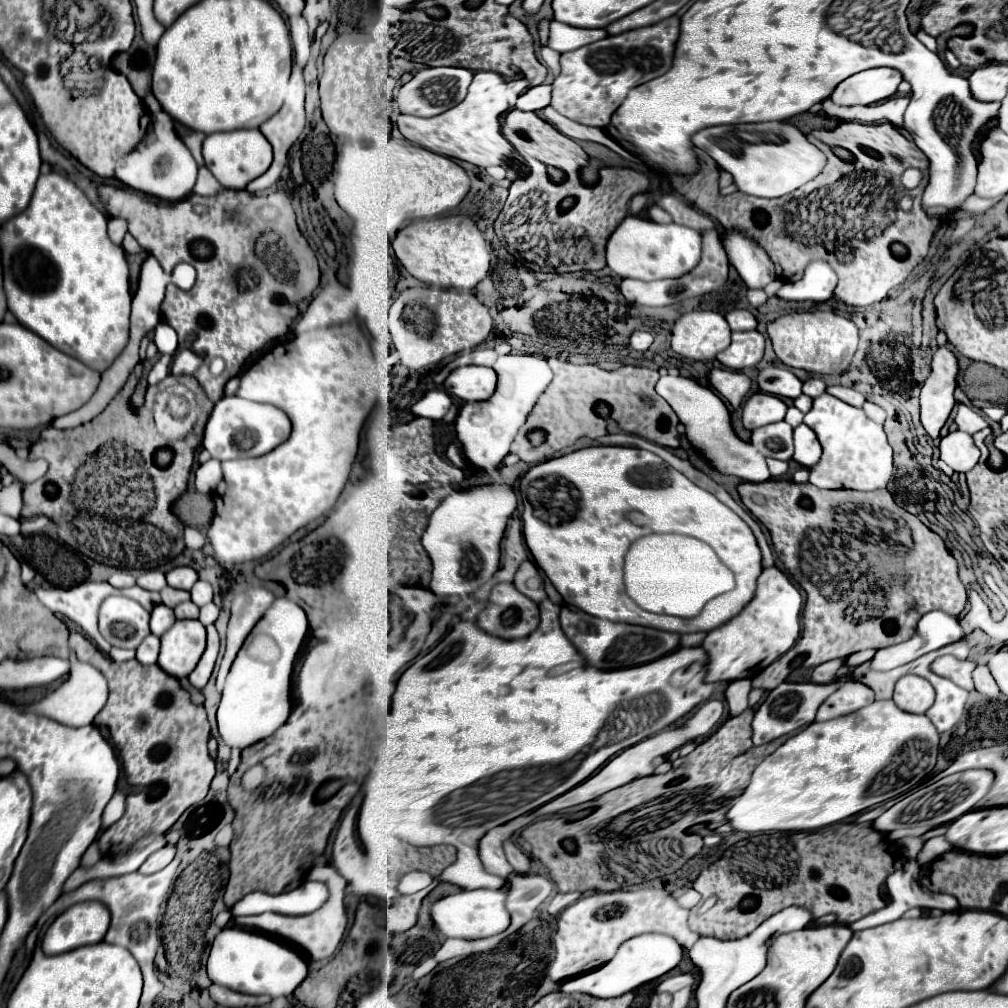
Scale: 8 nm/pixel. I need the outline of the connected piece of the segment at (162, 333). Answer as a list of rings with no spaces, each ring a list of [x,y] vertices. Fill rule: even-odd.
[[[159,323],[155,327],[153,341],[155,341],[159,353],[163,353],[163,355],[173,355],[177,349],[177,333],[167,323]]]

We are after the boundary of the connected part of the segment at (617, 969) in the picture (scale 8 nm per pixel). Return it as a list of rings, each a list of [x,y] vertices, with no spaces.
[[[645,933],[645,935],[637,935],[629,941],[625,941],[617,955],[605,963],[603,967],[589,971],[585,975],[573,977],[569,981],[565,981],[561,985],[563,993],[585,993],[591,997],[599,997],[599,999],[611,999],[611,997],[621,997],[629,991],[635,991],[637,987],[659,979],[661,975],[669,973],[671,969],[675,969],[679,965],[683,957],[683,947],[669,935],[659,935],[659,933]]]

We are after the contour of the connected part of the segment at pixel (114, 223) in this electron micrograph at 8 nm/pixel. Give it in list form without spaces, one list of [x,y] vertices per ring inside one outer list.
[[[111,217],[109,219],[109,237],[111,237],[111,241],[115,245],[121,245],[125,233],[127,233],[127,223],[123,219],[119,219],[119,217]]]

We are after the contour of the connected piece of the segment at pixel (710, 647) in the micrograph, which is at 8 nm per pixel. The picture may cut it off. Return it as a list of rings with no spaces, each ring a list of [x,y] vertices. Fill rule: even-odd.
[[[765,567],[759,581],[755,599],[731,621],[713,629],[703,639],[703,651],[707,653],[705,663],[705,681],[737,681],[753,679],[755,673],[765,669],[769,663],[787,653],[801,633],[801,607],[803,599],[799,589],[789,581],[789,577],[779,567]]]

